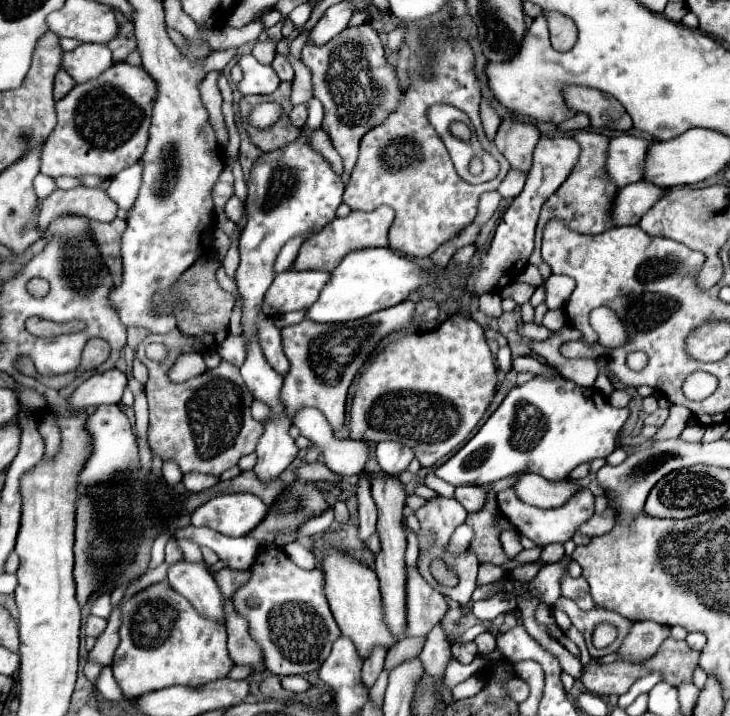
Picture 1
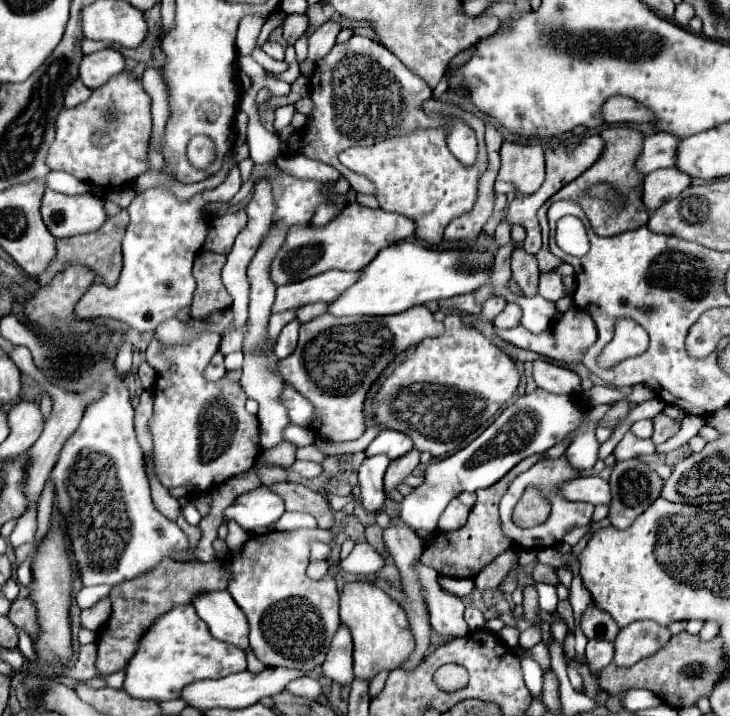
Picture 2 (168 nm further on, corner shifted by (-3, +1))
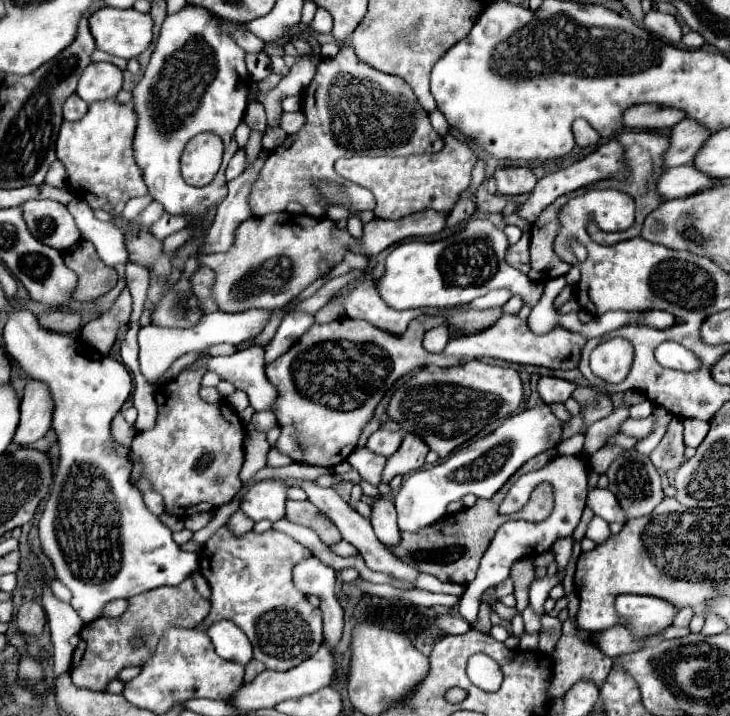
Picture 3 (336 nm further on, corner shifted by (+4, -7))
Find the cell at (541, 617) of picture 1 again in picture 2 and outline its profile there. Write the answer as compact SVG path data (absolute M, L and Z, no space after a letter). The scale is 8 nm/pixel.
M534 584L536 590L540 592L540 608L546 610L548 614L556 610L558 604L558 596L556 596L556 586L550 584Z

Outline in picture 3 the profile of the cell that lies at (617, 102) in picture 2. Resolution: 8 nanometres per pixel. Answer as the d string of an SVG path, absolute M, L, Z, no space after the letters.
M651 104L629 106L623 112L623 126L631 130L669 130L683 120L683 114L677 110L667 110Z

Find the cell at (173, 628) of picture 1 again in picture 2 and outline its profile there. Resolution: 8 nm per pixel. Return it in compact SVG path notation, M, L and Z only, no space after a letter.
M176 606L162 618L154 622L154 626L142 636L138 652L126 666L124 690L142 700L174 700L190 682L206 680L206 678L224 678L228 674L236 674L246 670L246 654L244 650L216 640L208 626L198 618L194 606Z

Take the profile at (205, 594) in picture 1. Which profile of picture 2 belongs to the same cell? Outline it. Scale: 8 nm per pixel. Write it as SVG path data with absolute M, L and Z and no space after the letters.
M208 592L194 598L198 616L208 624L216 640L248 648L248 622L228 592Z

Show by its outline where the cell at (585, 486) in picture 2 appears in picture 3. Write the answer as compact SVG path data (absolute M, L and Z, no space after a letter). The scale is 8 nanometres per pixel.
M593 488L587 494L587 508L591 508L597 516L601 516L607 522L625 522L623 510L619 510L617 498L603 488Z

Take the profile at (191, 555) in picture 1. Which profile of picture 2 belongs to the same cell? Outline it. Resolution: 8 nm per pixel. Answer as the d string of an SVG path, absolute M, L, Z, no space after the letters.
M162 562L160 568L152 570L142 578L134 578L130 582L122 582L112 588L112 614L108 622L98 630L98 656L96 656L96 670L100 676L108 676L112 672L124 670L130 662L132 654L138 650L138 638L150 628L154 618L160 618L166 610L174 606L192 604L192 598L202 592L216 592L226 590L228 578L222 568L222 562Z

